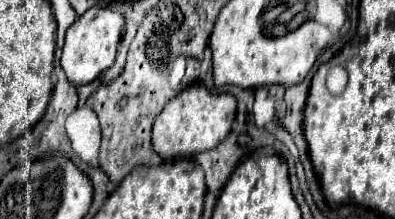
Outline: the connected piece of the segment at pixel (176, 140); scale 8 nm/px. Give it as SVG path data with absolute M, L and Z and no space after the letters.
M190 85L176 97L172 97L156 117L152 129L152 145L156 153L160 153L160 157L164 159L208 151L230 133L234 115L236 115L234 95L228 93L214 95L204 85Z

